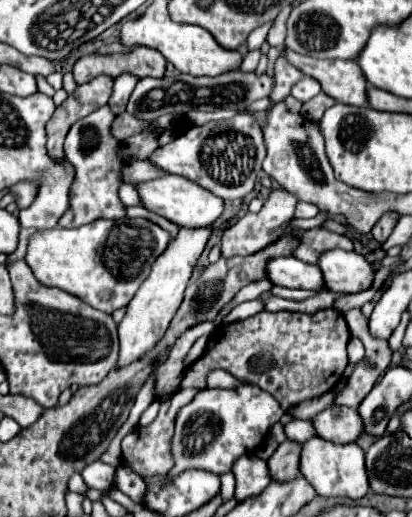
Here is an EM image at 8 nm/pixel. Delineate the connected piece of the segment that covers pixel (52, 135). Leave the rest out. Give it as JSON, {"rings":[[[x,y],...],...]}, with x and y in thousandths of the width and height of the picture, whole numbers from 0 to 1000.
{"rings":[[[238,147],[199,166],[184,170],[180,182],[170,182],[160,190],[160,197],[150,205],[136,209],[131,224],[121,228],[112,255],[117,255],[117,279],[112,290],[121,298],[121,306],[155,313],[155,267],[170,251],[170,244],[204,228],[209,221],[223,221],[228,213],[248,209],[262,201],[262,190],[272,182],[272,155],[262,147]]]}

